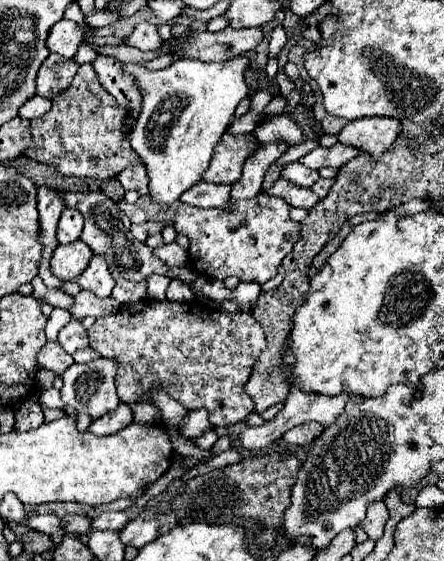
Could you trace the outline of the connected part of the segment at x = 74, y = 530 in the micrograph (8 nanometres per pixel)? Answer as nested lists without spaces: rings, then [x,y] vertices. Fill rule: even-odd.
[[[70,513],[64,517],[64,525],[66,533],[72,533],[72,535],[86,535],[90,531],[90,519],[86,515],[76,515],[76,513]]]

